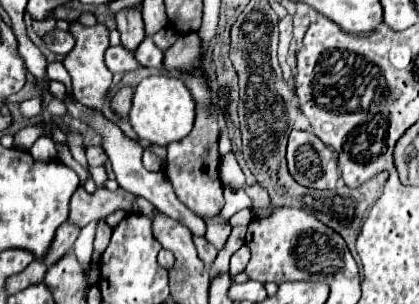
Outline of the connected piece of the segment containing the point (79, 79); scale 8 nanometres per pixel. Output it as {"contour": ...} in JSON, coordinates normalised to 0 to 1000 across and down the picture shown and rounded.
{"contour":[[[167,76],[167,109],[181,128],[181,155],[153,188],[153,220],[162,227],[167,253],[172,253],[172,306],[177,319],[215,352],[239,365],[253,391],[263,391],[267,405],[277,405],[296,444],[325,457],[325,438],[315,431],[305,398],[291,398],[263,352],[263,273],[267,273],[267,240],[258,234],[258,220],[248,214],[248,168],[258,161],[258,95],[243,76],[229,76],[224,89],[200,89],[191,76]]]}

